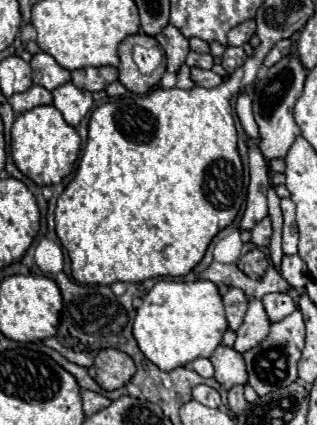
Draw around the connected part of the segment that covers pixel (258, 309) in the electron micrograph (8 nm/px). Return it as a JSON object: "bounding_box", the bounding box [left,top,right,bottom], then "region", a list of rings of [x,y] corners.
{"bounding_box":[234,300,270,354],"region":[[[250,300],[244,322],[236,330],[234,350],[240,352],[240,354],[248,352],[252,346],[258,346],[268,336],[268,330],[270,330],[270,320],[264,312],[262,302],[260,300]]]}

